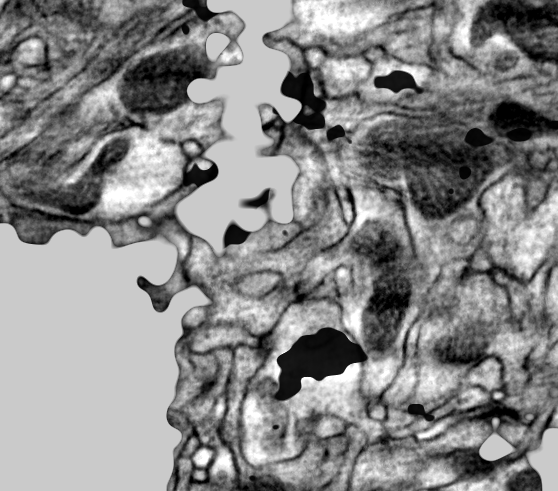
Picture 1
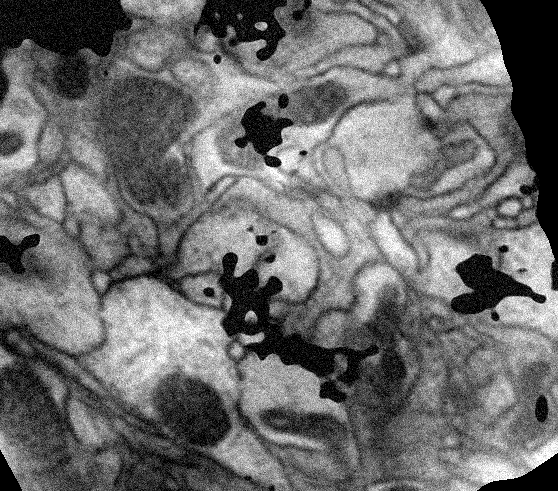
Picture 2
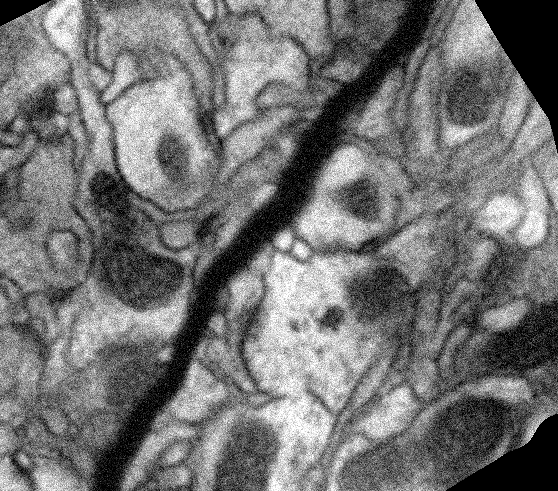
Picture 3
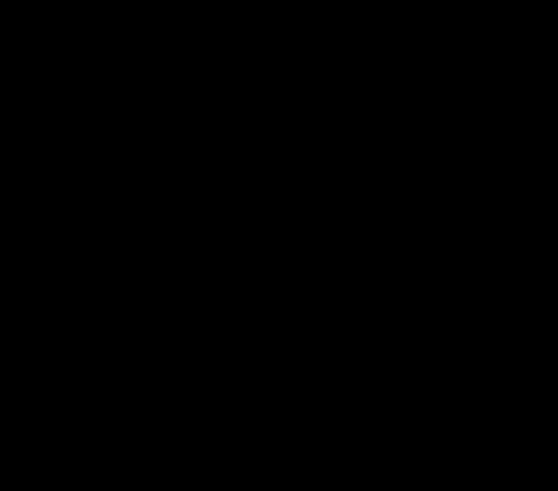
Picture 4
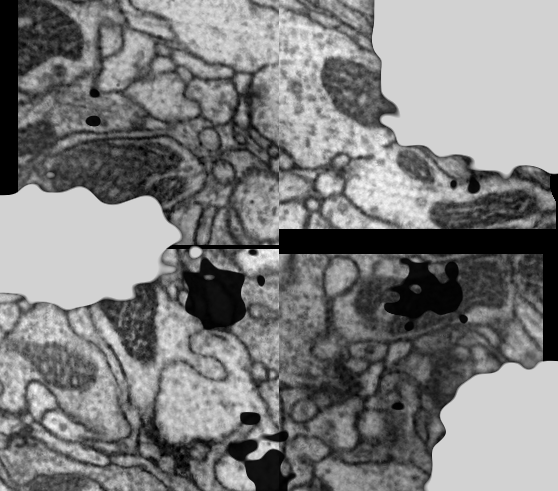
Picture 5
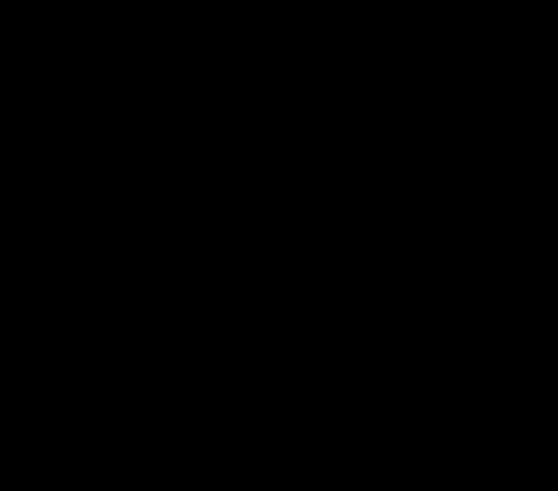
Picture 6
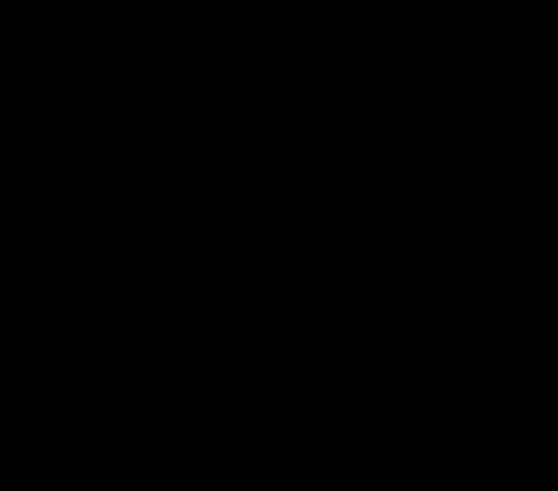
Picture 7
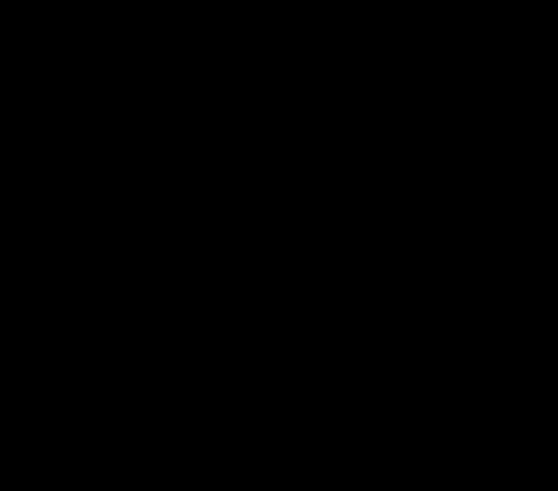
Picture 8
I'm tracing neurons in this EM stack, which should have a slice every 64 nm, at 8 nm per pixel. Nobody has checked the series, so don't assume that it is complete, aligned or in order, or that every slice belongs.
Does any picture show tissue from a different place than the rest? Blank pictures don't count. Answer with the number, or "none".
none

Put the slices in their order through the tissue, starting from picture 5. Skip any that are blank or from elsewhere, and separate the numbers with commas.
5, 1, 2, 3

